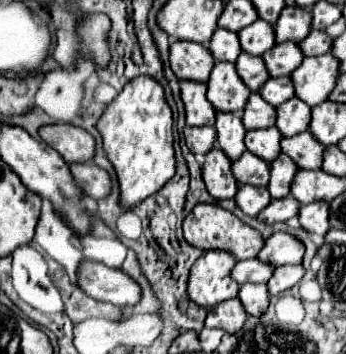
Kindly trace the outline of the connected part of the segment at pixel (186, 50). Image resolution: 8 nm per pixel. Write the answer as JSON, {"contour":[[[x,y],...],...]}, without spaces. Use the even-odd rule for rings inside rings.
{"contour":[[[174,41],[170,45],[170,67],[178,79],[206,83],[214,67],[214,57],[210,57],[210,51],[204,45],[194,45],[194,41]]]}

